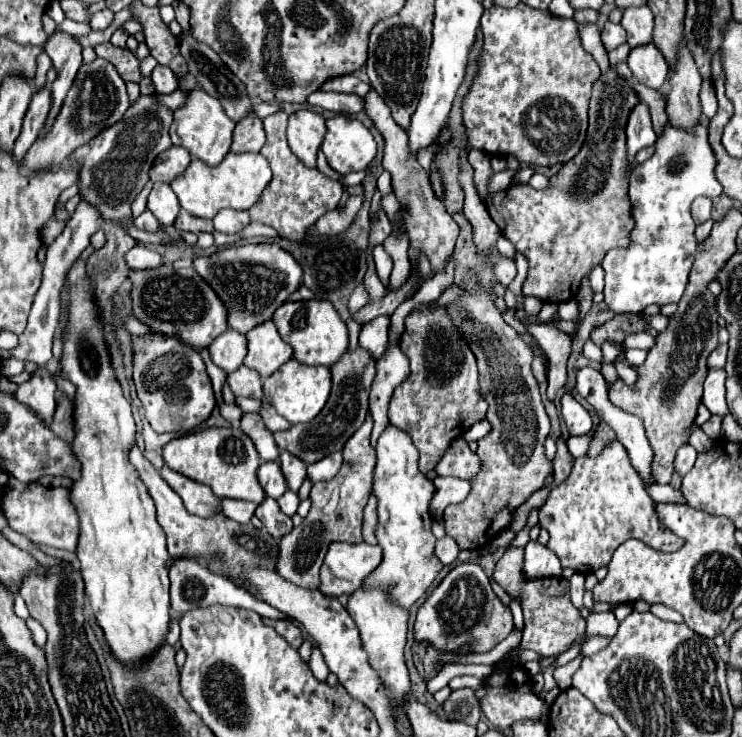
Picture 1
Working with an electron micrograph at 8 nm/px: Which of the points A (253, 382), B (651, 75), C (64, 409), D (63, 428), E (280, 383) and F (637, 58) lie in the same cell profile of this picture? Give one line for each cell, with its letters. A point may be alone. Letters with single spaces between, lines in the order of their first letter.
A
B F
C D
E

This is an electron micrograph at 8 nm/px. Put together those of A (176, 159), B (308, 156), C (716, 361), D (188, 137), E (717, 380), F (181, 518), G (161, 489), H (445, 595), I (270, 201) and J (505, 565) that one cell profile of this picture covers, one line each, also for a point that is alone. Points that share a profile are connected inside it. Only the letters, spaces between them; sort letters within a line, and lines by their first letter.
A
B
C
D
E
F G
H
I
J

